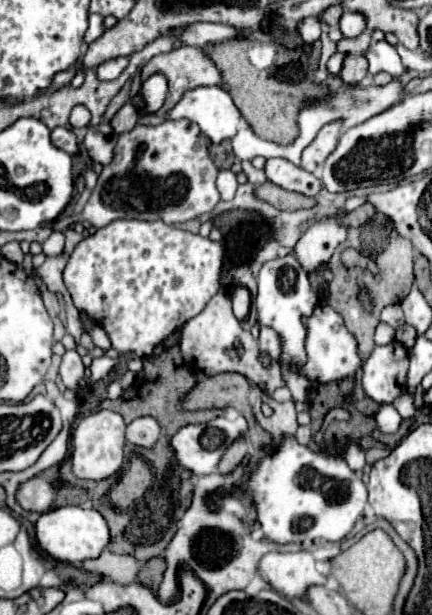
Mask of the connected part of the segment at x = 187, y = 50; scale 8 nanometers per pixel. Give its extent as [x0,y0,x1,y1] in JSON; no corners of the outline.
[142,45,222,117]

